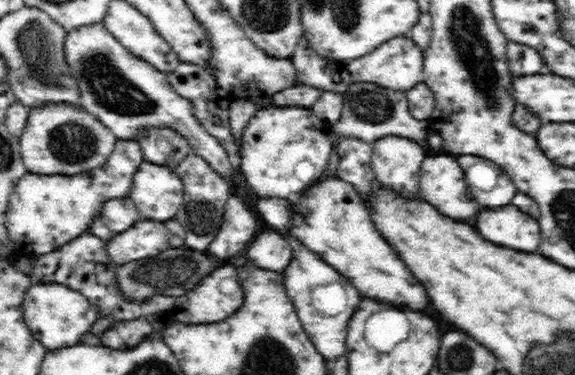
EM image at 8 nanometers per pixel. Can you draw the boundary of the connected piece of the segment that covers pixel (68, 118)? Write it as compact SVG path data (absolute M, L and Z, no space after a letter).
M44 101L28 109L28 118L19 134L21 157L27 172L38 174L76 174L102 166L114 152L119 138L110 127L104 125L94 114L87 112L81 105L68 101Z

